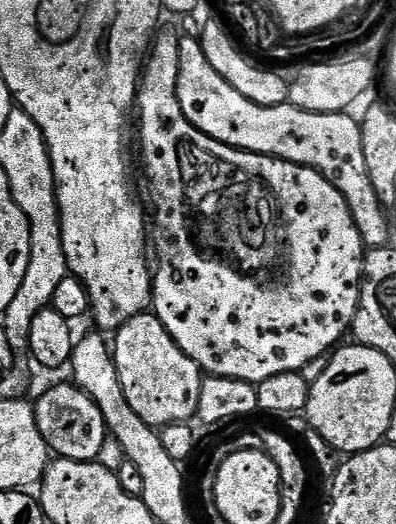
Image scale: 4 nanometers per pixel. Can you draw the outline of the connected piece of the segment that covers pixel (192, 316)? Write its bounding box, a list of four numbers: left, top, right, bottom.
[136,27,368,386]

